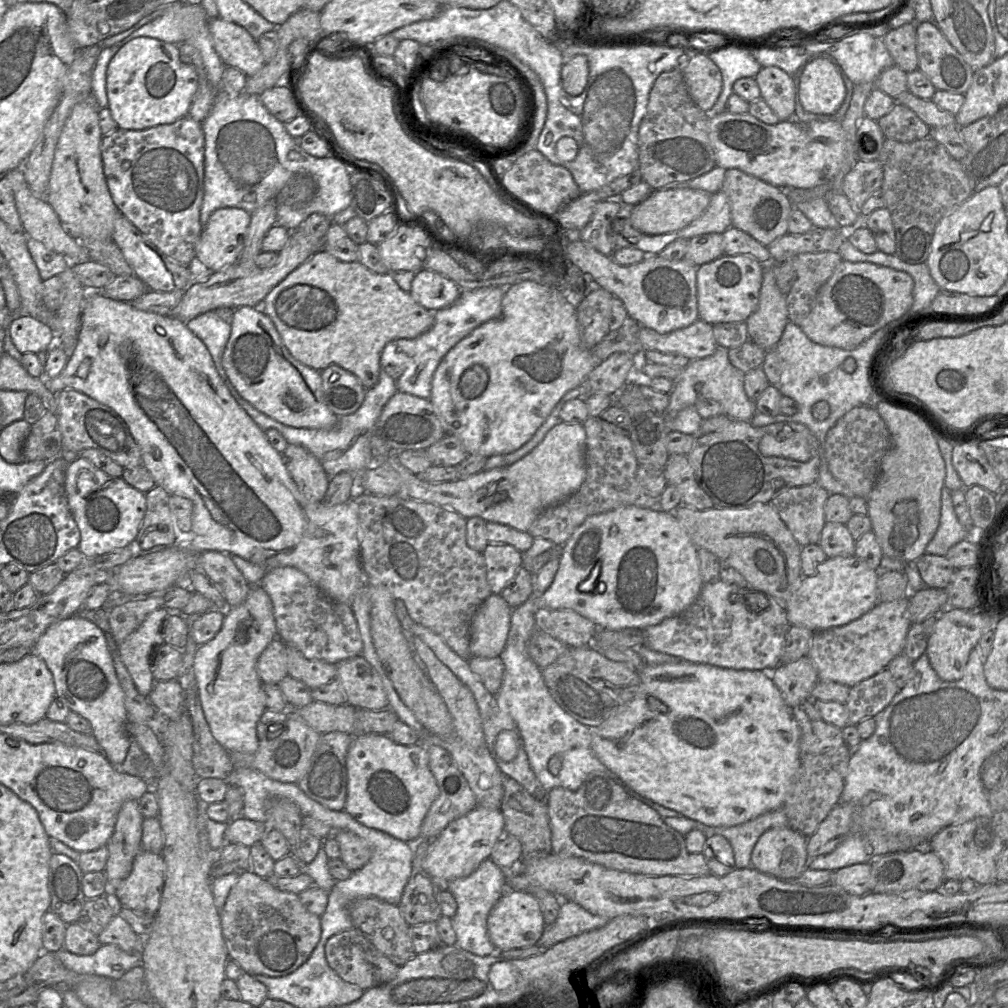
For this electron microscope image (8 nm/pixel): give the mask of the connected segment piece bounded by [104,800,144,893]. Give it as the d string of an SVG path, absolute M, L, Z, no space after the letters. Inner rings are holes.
M128 800L122 805L113 834L107 842L109 856L104 873L108 893L113 893L131 873L134 858L142 849L143 819L138 801Z

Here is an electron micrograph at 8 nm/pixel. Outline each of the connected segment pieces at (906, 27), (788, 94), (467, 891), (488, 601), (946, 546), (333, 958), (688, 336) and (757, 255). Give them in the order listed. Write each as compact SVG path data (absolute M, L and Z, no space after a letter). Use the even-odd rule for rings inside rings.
M904 24L899 28L889 31L882 38L894 61L894 65L907 73L918 69L916 24Z
M776 66L761 67L754 77L763 99L780 121L793 118L795 89L792 76Z
M490 858L485 859L467 877L450 881L446 889L457 902L457 911L451 918L456 933L455 945L477 956L488 956L497 952L487 933L487 918L495 903L506 891L506 872Z
M491 594L483 601L470 623L471 657L500 656L510 630L511 611L500 594Z
M945 486L942 489L939 527L929 542L925 554L946 556L953 546L972 537L971 532L960 524L956 516L951 492Z
M353 927L332 936L327 941L325 957L329 966L341 979L359 986L364 991L389 983L397 976L400 969L399 966L378 951L359 930Z
M701 319L666 334L641 326L639 339L643 350L678 353L690 361L711 356L718 348L713 325Z
M730 227L722 234L722 238L725 255L749 255L763 265L771 263L768 247L758 242L746 232Z

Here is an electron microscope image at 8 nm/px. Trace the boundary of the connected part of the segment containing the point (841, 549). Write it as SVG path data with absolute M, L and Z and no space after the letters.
M826 521L818 544L827 558L833 558L855 555L855 542L846 525Z

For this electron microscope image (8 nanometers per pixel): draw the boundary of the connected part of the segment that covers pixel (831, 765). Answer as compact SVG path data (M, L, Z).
M808 699L791 710L800 728L800 763L787 788L783 809L789 827L810 837L841 801L852 753L845 743L842 730L822 718L814 699Z

